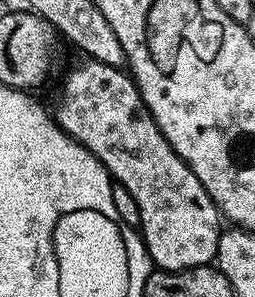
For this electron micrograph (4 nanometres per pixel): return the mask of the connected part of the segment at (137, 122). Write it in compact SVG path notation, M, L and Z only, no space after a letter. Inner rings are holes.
M86 59L85 64L81 64L78 68L73 68L65 76L65 81L61 84L61 93L57 96L57 105L52 105L51 115L57 121L58 126L68 134L71 138L75 138L84 148L91 154L95 154L95 158L99 158L99 162L109 172L110 177L120 187L127 189L131 194L131 198L135 198L135 206L139 206L139 235L145 242L145 251L149 253L149 259L160 271L163 272L182 272L183 270L191 270L192 268L204 268L212 265L217 258L217 247L219 246L219 238L223 231L223 217L217 211L217 204L209 197L207 190L203 190L203 182L199 182L199 178L195 178L195 174L191 170L191 166L187 166L187 162L183 162L183 158L179 158L179 154L175 154L175 150L167 142L167 138L163 138L163 134L159 130L159 126L153 120L153 115L149 113L149 107L143 102L143 98L139 94L137 85L134 84L132 75L128 71L120 68L112 68L97 60Z

